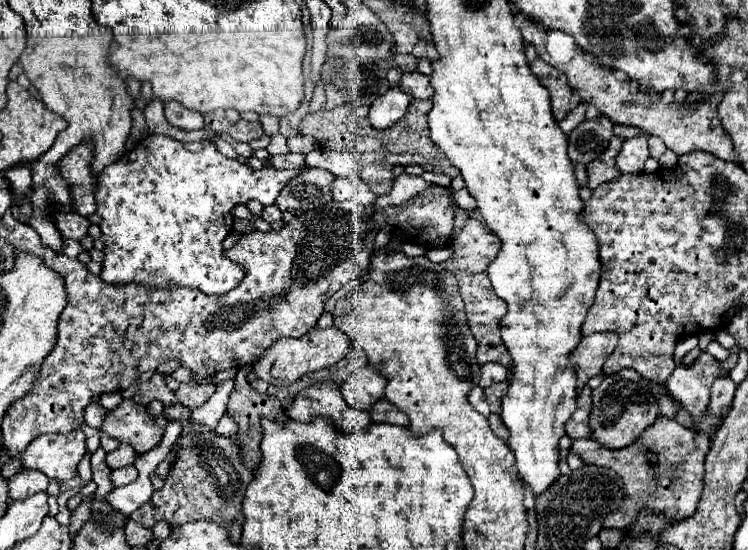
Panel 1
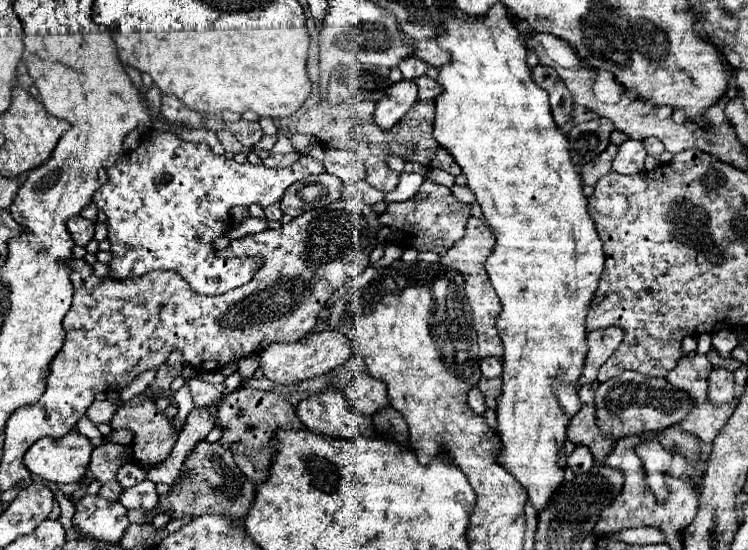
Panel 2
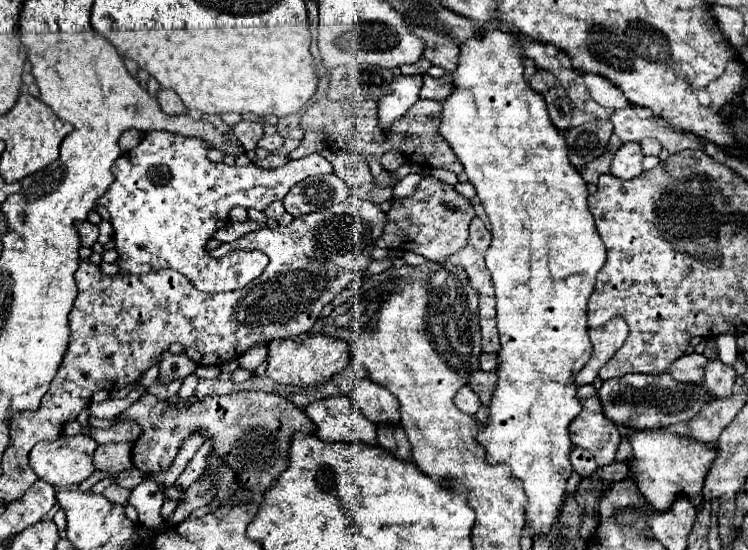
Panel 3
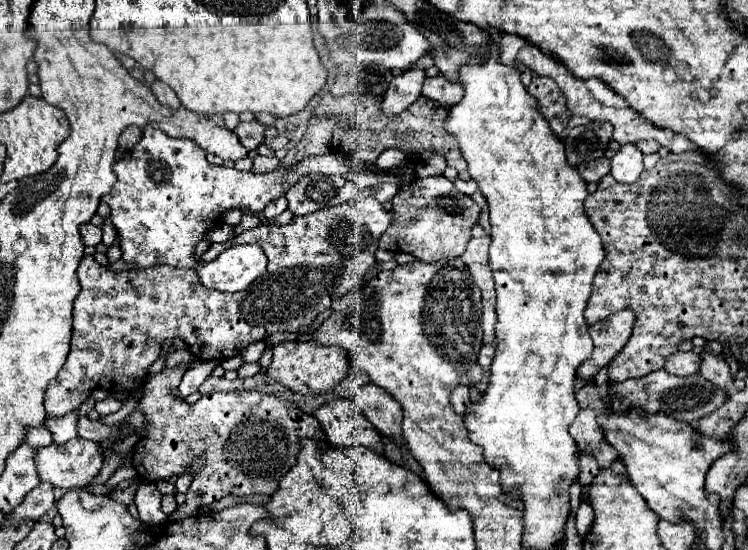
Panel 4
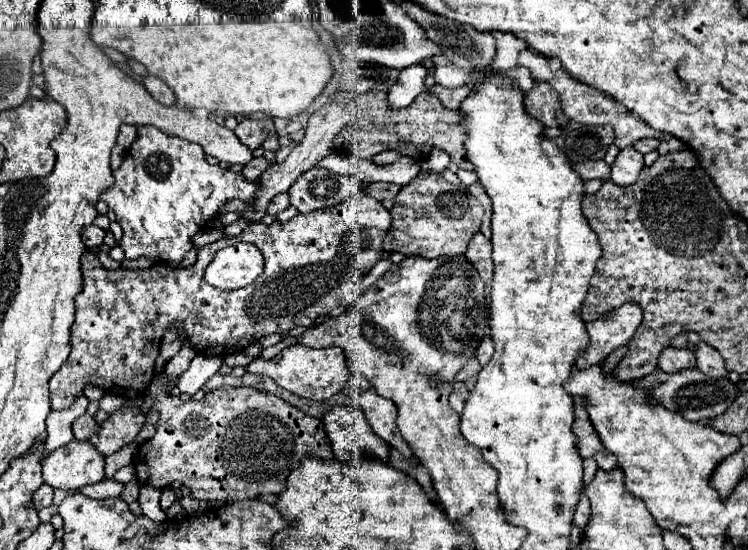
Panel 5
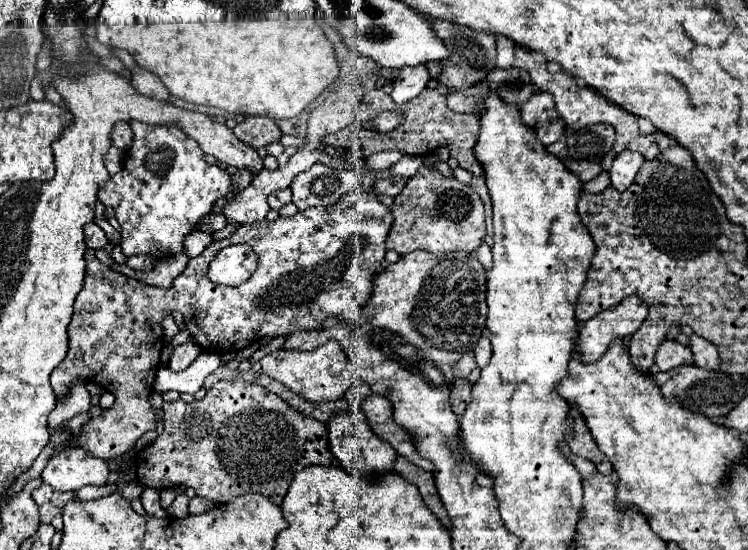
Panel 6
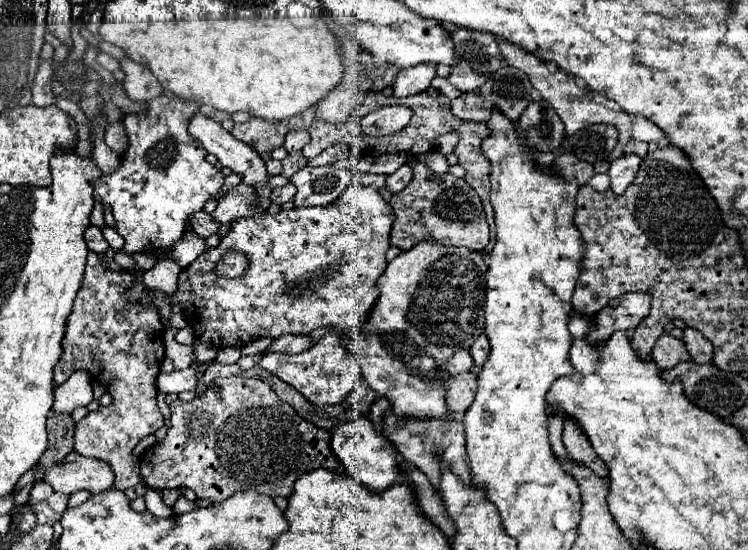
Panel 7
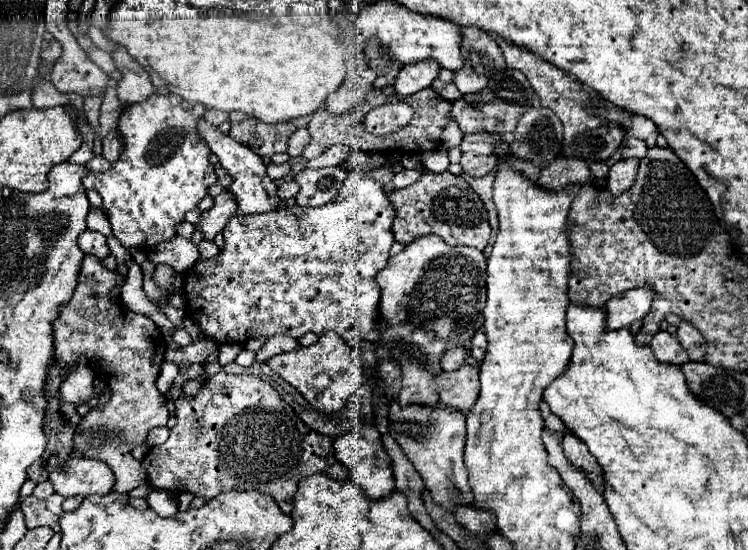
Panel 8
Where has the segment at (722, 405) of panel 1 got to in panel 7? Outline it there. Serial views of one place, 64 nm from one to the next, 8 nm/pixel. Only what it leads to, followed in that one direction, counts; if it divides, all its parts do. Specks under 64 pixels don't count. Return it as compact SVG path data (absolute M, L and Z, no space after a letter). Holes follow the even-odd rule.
M686 328L682 342L688 348L688 352L696 364L710 364L712 362L712 344L698 330Z

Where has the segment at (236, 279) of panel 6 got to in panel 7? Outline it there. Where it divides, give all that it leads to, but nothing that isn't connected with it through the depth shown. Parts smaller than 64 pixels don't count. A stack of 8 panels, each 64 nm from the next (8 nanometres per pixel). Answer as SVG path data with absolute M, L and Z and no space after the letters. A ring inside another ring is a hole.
M226 252L216 272L226 278L236 278L236 276L242 276L246 268L248 268L248 260L240 252Z

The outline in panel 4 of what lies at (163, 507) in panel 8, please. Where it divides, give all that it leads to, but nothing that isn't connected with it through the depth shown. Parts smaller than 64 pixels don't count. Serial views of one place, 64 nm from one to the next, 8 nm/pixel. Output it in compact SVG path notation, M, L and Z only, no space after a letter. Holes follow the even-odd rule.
M140 484L136 498L134 498L134 504L140 512L142 522L158 526L168 520L168 516L160 508L160 500L162 500L162 494L158 492L156 484Z

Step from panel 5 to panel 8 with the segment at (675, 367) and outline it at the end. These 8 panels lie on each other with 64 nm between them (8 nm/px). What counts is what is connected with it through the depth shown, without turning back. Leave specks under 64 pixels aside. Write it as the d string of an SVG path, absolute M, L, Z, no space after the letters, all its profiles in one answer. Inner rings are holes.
M658 330L654 334L654 338L650 340L650 348L654 350L654 356L660 360L660 362L668 362L668 364L686 364L690 358L688 354L684 352L684 348L680 346L678 338L666 330Z

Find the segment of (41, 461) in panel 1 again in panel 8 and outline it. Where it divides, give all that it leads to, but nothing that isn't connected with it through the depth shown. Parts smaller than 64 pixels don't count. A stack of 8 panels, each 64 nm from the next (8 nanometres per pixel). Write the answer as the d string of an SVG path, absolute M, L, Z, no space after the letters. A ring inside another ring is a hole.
M70 458L64 466L50 474L54 492L68 496L90 496L108 494L114 486L114 474L102 460L94 458Z

